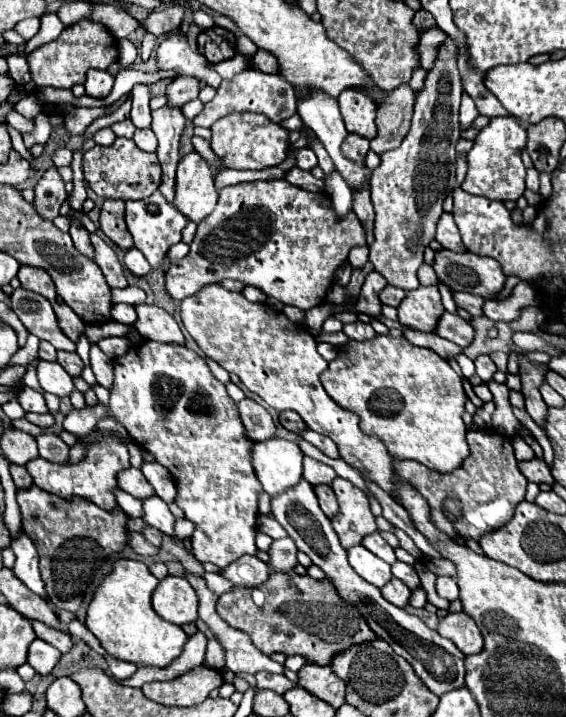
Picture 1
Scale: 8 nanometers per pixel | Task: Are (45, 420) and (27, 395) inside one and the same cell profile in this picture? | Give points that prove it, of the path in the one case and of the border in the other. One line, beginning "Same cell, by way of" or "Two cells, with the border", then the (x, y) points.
Two cells, with the border (26, 412), (33, 412), (38, 414), (48, 412)

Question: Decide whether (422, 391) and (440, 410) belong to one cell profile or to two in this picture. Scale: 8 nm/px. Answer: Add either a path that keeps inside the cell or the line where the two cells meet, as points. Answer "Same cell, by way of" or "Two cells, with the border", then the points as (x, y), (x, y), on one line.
Same cell, by way of (428, 403)

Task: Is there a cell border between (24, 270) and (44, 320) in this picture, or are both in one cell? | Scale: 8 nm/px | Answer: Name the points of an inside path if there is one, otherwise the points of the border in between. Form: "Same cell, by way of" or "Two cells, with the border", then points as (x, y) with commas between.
Two cells, with the border (21, 287), (33, 290), (35, 291), (35, 293), (39, 293), (39, 295), (43, 295), (43, 297), (46, 297), (52, 304)

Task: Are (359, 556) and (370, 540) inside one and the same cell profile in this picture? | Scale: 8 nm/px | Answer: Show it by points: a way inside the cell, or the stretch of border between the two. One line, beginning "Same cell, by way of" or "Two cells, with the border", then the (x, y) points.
Two cells, with the border (362, 544), (363, 547), (371, 551), (373, 555), (376, 555), (379, 559), (382, 559), (383, 561), (385, 561), (385, 563), (388, 563), (392, 566)

